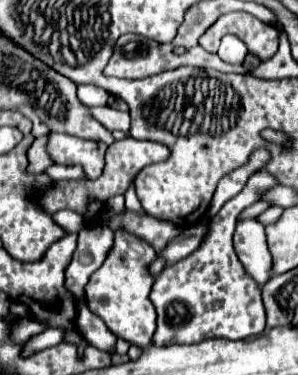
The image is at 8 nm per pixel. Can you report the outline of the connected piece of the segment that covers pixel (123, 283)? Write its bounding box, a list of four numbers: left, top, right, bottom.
[87,228,155,348]

